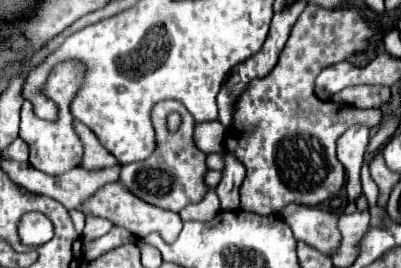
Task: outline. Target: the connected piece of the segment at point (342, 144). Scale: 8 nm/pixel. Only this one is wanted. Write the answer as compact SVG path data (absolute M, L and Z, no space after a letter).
M354 125L350 127L340 139L338 139L338 161L346 169L346 189L348 197L356 199L362 191L360 187L360 167L364 161L364 147L368 145L370 137L370 127L364 125Z

